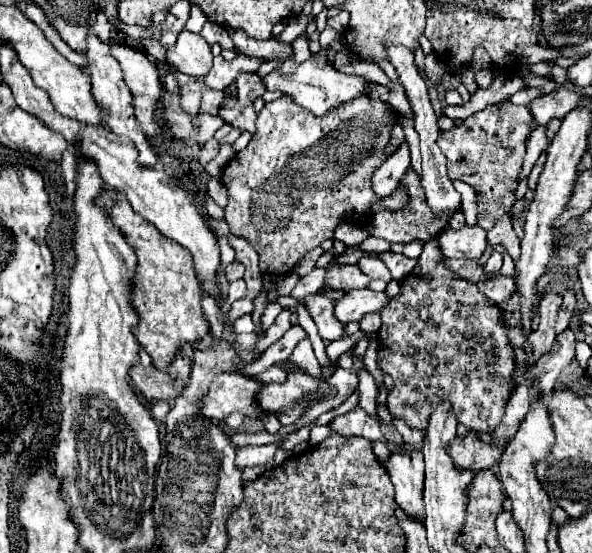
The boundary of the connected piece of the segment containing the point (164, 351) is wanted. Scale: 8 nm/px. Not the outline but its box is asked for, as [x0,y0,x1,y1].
[96,189,210,371]

